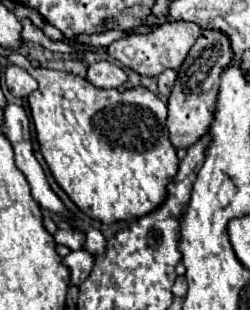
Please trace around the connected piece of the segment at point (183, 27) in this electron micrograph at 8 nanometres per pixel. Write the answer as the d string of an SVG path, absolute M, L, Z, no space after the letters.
M172 21L172 23L166 23L158 29L154 29L148 35L130 35L130 37L124 37L120 41L110 43L108 55L118 59L122 65L130 67L132 71L136 71L140 75L154 77L154 75L160 75L164 69L178 69L182 65L182 61L186 59L190 47L200 37L200 33L202 33L202 29L196 23Z

